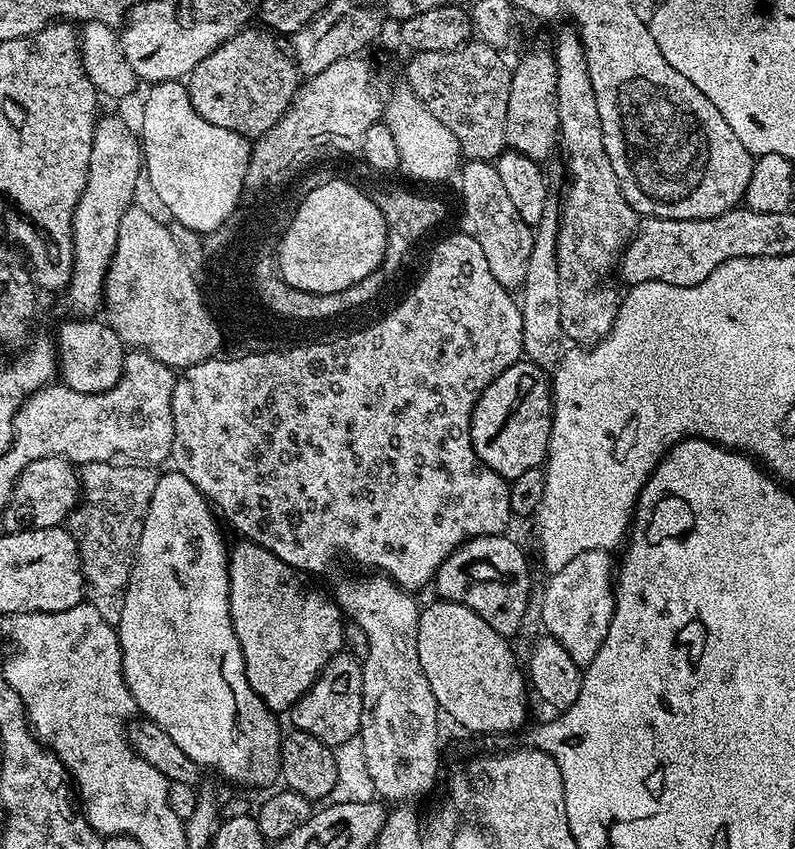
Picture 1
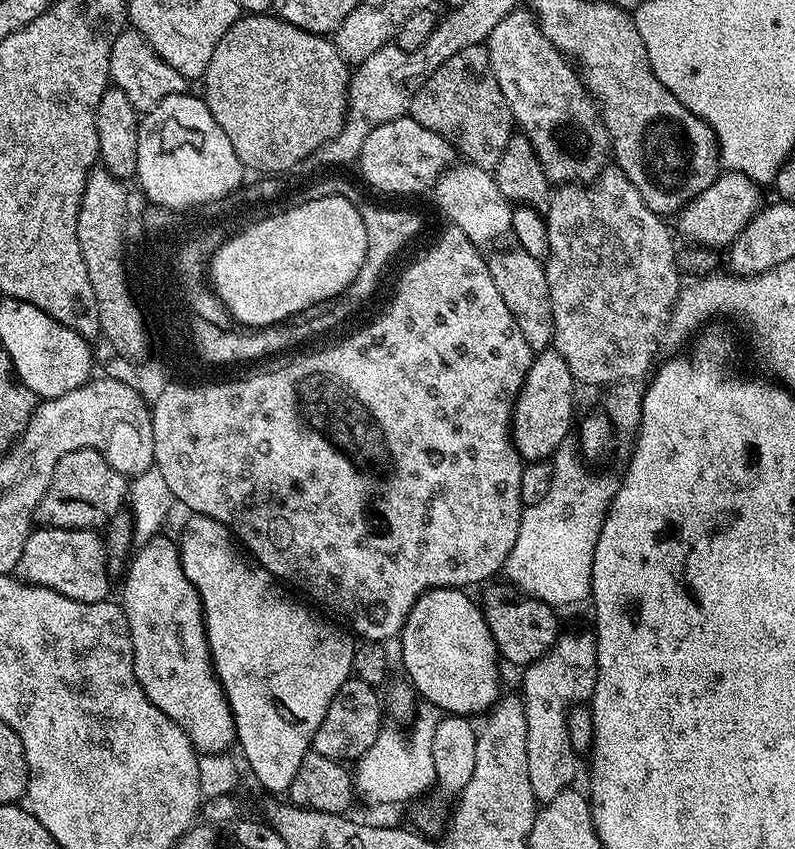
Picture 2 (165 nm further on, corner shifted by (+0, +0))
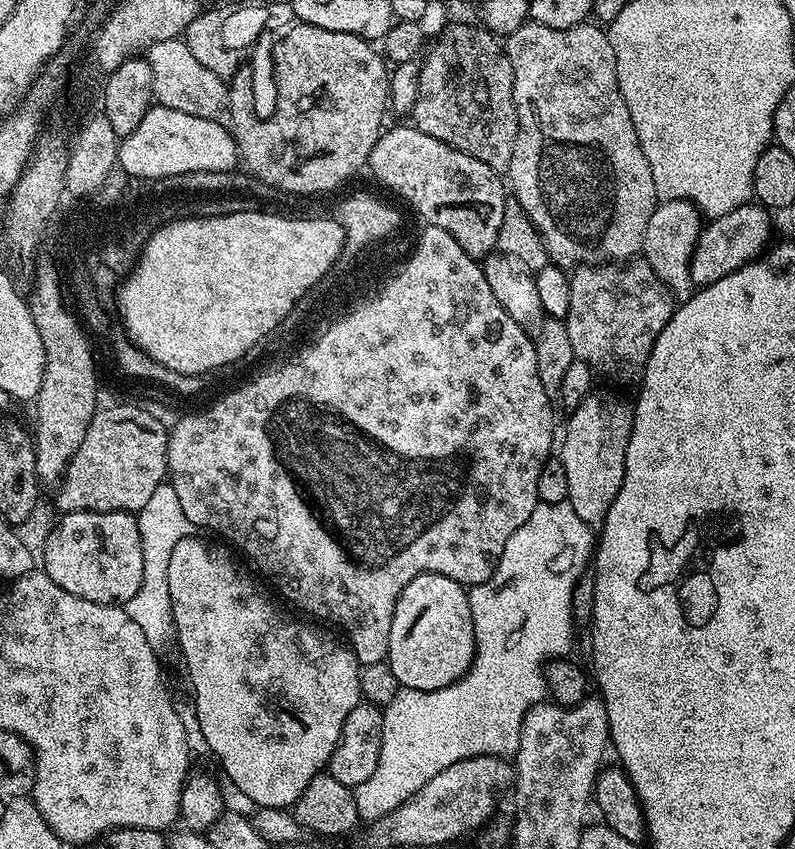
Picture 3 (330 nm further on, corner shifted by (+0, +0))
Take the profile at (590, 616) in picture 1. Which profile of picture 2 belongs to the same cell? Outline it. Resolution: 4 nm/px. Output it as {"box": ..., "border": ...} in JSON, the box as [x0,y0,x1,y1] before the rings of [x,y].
{"box":[522,631,598,802],"border":[[[561,631],[556,637],[554,646],[535,664],[525,667],[524,692],[522,699],[526,710],[526,770],[530,770],[530,786],[534,790],[537,801],[547,802],[566,788],[573,787],[572,779],[576,776],[578,755],[570,742],[567,730],[567,716],[576,705],[591,701],[594,686],[598,682],[598,654],[596,653],[596,637],[575,636],[572,632]]]}

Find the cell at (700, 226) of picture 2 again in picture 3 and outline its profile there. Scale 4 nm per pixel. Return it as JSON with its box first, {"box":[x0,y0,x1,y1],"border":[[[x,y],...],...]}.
{"box":[642,200,702,301],"border":[[[663,200],[657,203],[650,222],[646,222],[646,234],[642,245],[646,262],[652,272],[672,291],[677,301],[688,299],[694,285],[690,274],[690,262],[694,246],[698,242],[702,229],[702,213],[690,200]]]}

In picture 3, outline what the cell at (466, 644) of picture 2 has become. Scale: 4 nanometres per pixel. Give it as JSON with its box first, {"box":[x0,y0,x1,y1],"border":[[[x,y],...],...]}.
{"box":[386,572,476,690],"border":[[[437,572],[418,574],[402,590],[390,622],[390,646],[386,663],[401,688],[438,690],[461,680],[476,653],[474,618],[470,618],[468,588]]]}

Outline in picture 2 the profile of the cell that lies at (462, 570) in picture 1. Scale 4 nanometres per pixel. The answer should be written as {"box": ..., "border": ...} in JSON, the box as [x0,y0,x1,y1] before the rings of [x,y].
{"box":[482,582,558,666],"border":[[[507,582],[495,584],[488,586],[493,588],[483,589],[485,592],[482,607],[486,622],[490,626],[490,634],[496,640],[500,659],[507,663],[509,660],[512,664],[520,664],[519,666],[531,666],[548,653],[550,646],[554,646],[558,635],[557,609],[541,600],[535,600],[533,596],[521,594]]]}

